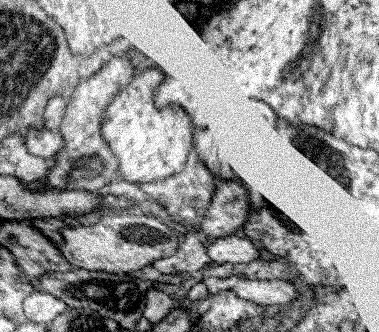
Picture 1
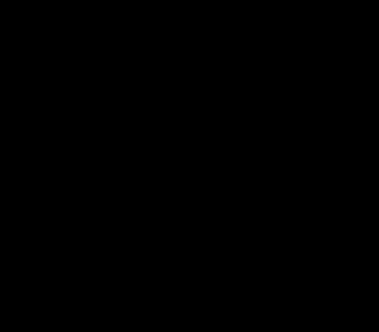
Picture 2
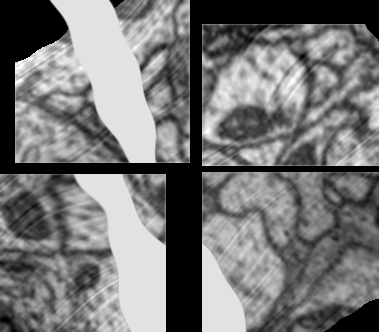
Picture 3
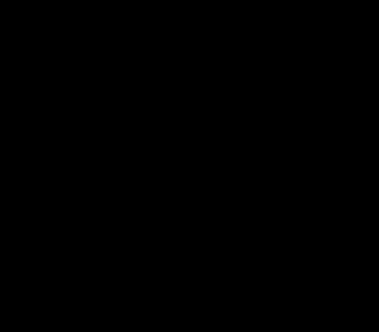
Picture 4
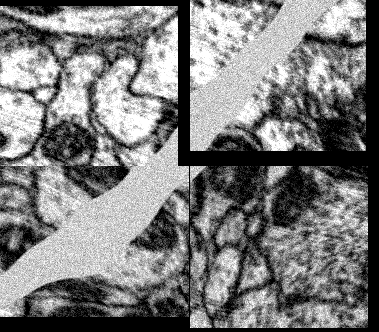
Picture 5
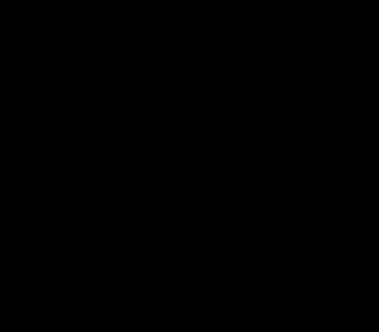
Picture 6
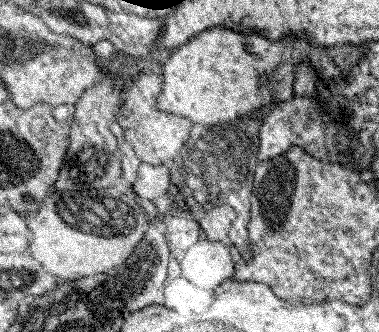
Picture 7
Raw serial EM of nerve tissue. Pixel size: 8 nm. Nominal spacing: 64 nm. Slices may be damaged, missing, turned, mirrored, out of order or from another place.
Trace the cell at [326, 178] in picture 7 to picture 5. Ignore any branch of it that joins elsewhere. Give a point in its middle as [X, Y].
[326, 216]

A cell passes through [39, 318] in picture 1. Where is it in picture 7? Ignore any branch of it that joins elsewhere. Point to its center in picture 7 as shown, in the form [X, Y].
[5, 312]

